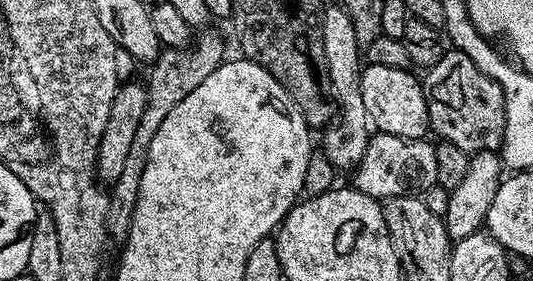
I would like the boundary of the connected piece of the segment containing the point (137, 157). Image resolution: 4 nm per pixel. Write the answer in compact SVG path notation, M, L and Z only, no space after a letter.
M210 28L203 29L202 34L193 39L191 45L185 50L163 49L158 59L149 67L150 79L145 79L144 85L148 92L148 104L144 104L144 116L140 116L140 128L136 128L136 136L132 139L132 149L128 151L128 157L120 177L109 187L110 203L108 204L108 216L106 217L106 229L118 240L125 239L126 233L132 224L132 212L136 208L136 200L140 192L140 178L144 176L144 164L148 156L148 148L152 144L152 136L156 136L156 128L160 123L188 96L193 92L207 76L212 76L216 68L222 65L227 57L226 46L218 34L213 34Z

